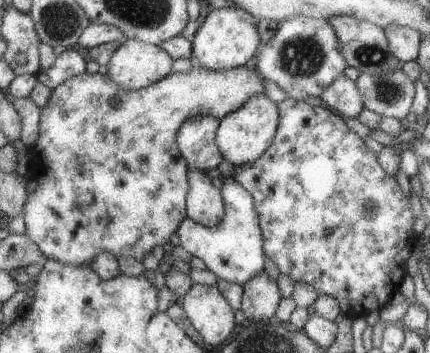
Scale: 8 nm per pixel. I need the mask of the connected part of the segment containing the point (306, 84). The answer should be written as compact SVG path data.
M295 16L283 21L279 21L275 33L271 39L259 51L256 57L256 69L259 74L277 84L288 98L297 101L304 101L307 98L320 96L327 86L330 86L338 76L343 74L343 70L348 66L346 59L340 52L338 39L334 29L326 19L317 19L303 16Z

